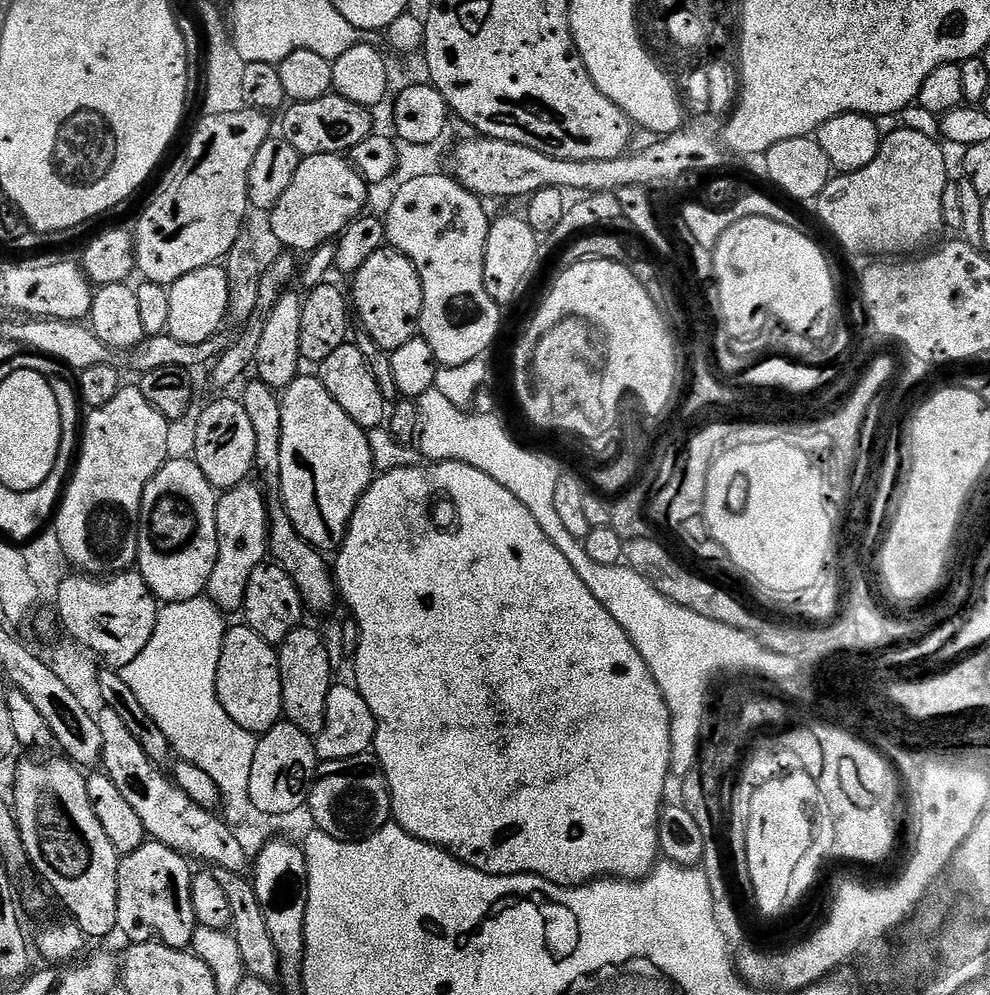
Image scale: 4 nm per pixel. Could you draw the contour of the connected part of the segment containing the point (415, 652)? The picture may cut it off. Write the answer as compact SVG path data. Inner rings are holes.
M437 460L435 462L418 462L412 468L402 470L390 470L381 472L373 479L366 494L358 502L358 506L352 515L352 521L348 527L346 538L342 542L339 552L334 556L334 579L339 599L348 603L351 619L356 620L358 630L361 631L361 641L358 642L357 654L354 657L356 664L356 680L354 686L366 698L366 706L374 714L376 723L376 743L374 755L376 761L382 766L386 774L386 782L390 786L392 795L392 820L399 824L402 830L406 830L414 838L418 838L427 844L433 844L446 849L452 856L456 856L463 864L470 865L474 870L482 870L487 876L513 876L514 874L528 874L541 876L550 882L554 882L563 888L578 888L581 884L591 884L597 878L615 878L618 880L643 880L658 863L661 855L660 843L658 842L658 830L660 829L660 814L666 803L664 791L668 788L672 763L670 762L670 726L672 715L666 706L666 698L662 690L658 690L658 682L654 682L654 674L646 666L642 654L630 642L626 630L610 618L610 614L586 590L586 582L574 574L574 566L566 562L566 558L558 551L558 546L546 538L542 526L534 522L534 514L506 490L506 486L498 486L490 474L482 470L474 470L474 466L466 466L462 462L453 460Z

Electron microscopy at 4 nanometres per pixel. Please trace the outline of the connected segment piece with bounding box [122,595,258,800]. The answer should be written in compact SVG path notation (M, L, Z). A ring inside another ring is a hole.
M207 595L195 596L186 602L178 602L177 604L164 604L158 614L158 622L154 626L154 634L150 638L150 642L146 646L146 650L142 650L142 654L138 654L138 658L134 658L134 662L130 662L130 666L122 669L122 675L126 686L130 686L130 690L137 695L138 702L142 702L146 712L154 722L161 727L162 732L166 735L167 740L172 746L173 753L181 760L186 760L194 766L198 766L202 770L206 770L206 774L210 774L210 778L214 778L214 782L218 782L218 790L221 797L236 800L247 797L250 790L250 766L254 766L254 750L256 749L257 733L247 732L242 726L238 726L238 722L234 722L234 718L230 718L230 714L226 714L225 708L216 697L216 682L218 662L222 654L222 642L226 631L225 613L221 612L220 607L213 600L208 599Z

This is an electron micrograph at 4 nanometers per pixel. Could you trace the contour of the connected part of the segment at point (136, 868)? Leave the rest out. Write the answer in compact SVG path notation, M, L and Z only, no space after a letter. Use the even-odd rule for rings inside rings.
M149 839L142 846L138 846L138 850L120 857L116 926L121 933L124 931L125 941L141 944L153 939L171 948L182 949L187 949L191 945L198 927L194 914L194 902L192 901L194 868L188 865L189 857L187 855L184 857L182 853L183 851Z

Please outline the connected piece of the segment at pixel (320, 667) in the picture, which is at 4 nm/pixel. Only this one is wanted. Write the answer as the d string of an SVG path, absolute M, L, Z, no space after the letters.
M309 626L295 628L283 644L279 645L280 677L282 678L283 719L298 726L306 735L315 738L326 726L326 698L330 694L332 677L332 656L324 640Z

